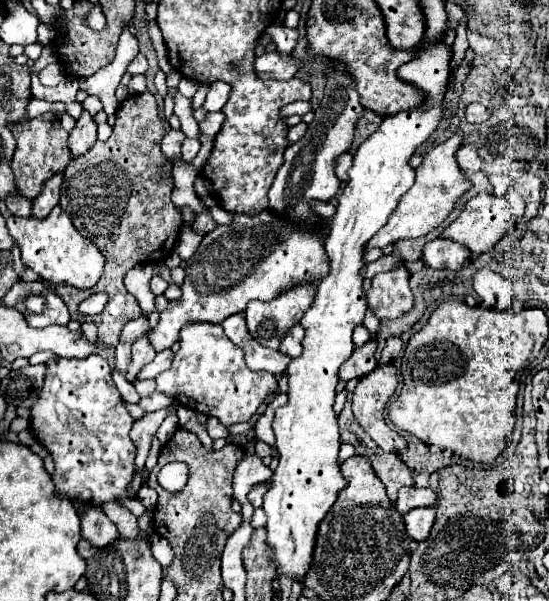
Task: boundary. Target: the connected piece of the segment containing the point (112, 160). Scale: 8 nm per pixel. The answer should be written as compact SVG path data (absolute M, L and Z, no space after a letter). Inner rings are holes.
M144 92L144 94L128 96L120 104L120 108L116 112L116 124L114 124L112 136L106 142L96 142L88 150L88 154L84 154L82 158L72 158L70 164L66 166L66 170L64 170L60 206L72 218L72 224L76 228L84 230L84 236L94 240L94 244L102 250L102 254L106 256L106 264L104 264L102 278L90 290L76 290L72 286L50 286L48 282L46 282L46 286L52 288L56 294L60 294L60 298L66 302L66 306L70 310L72 320L94 322L98 326L98 340L104 342L106 346L116 346L122 326L130 318L138 318L142 314L136 298L122 284L124 274L130 268L134 268L138 262L160 262L160 260L164 260L174 250L174 244L176 244L176 238L178 238L178 232L180 232L182 216L180 216L178 208L172 204L172 200L170 200L172 186L170 186L168 180L164 180L160 176L160 166L162 166L162 162L166 162L166 158L160 152L160 144L158 142L164 138L164 134L168 130L170 130L168 122L164 122L158 116L158 106L156 106L154 94ZM96 292L106 292L110 296L106 308L100 314L96 314L96 316L80 314L78 304L82 300L86 300L88 296L96 294Z

